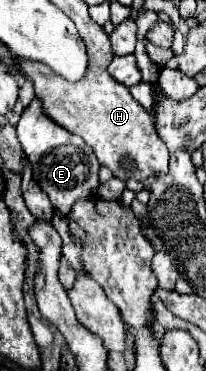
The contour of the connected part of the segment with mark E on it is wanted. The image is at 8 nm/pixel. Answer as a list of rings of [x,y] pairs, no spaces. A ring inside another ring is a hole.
[[[33,98],[33,102],[23,110],[23,114],[17,122],[17,136],[23,146],[23,152],[27,154],[29,162],[33,166],[35,180],[47,192],[53,208],[61,216],[71,210],[75,200],[97,194],[99,162],[97,162],[93,150],[79,136],[67,132],[63,126],[59,126],[51,118],[47,118],[41,108],[39,98]]]

